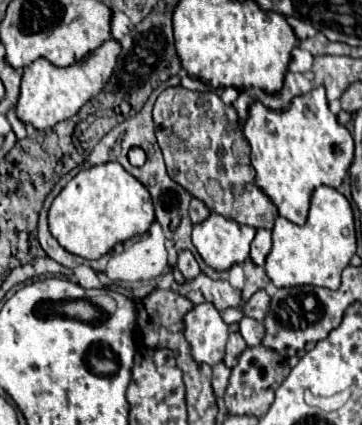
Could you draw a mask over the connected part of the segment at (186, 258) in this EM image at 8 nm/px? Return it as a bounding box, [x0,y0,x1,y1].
[177,250,201,280]

